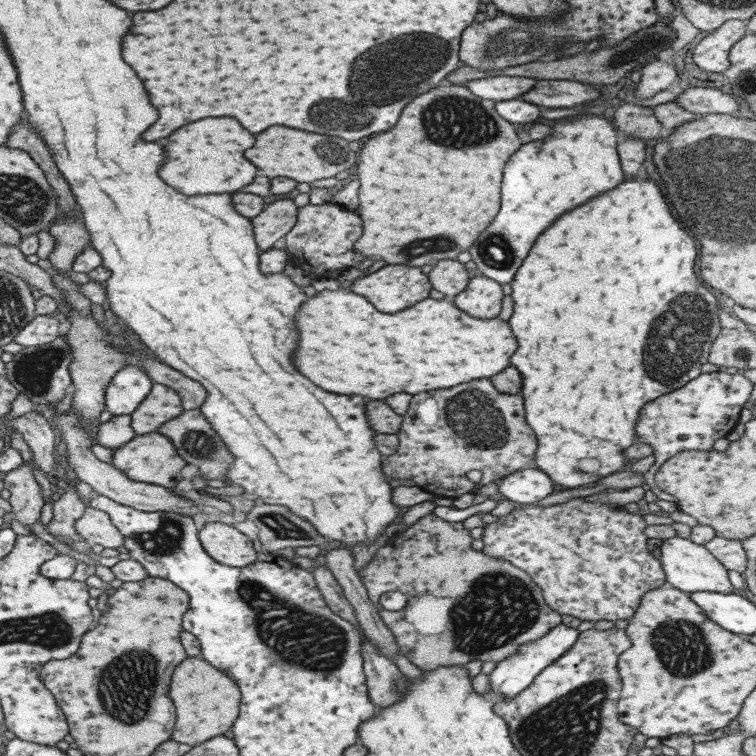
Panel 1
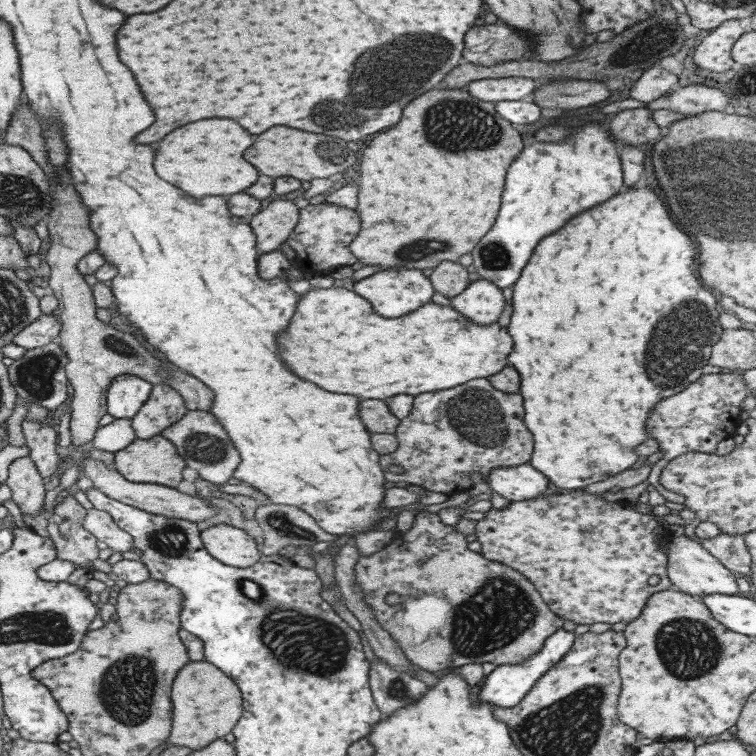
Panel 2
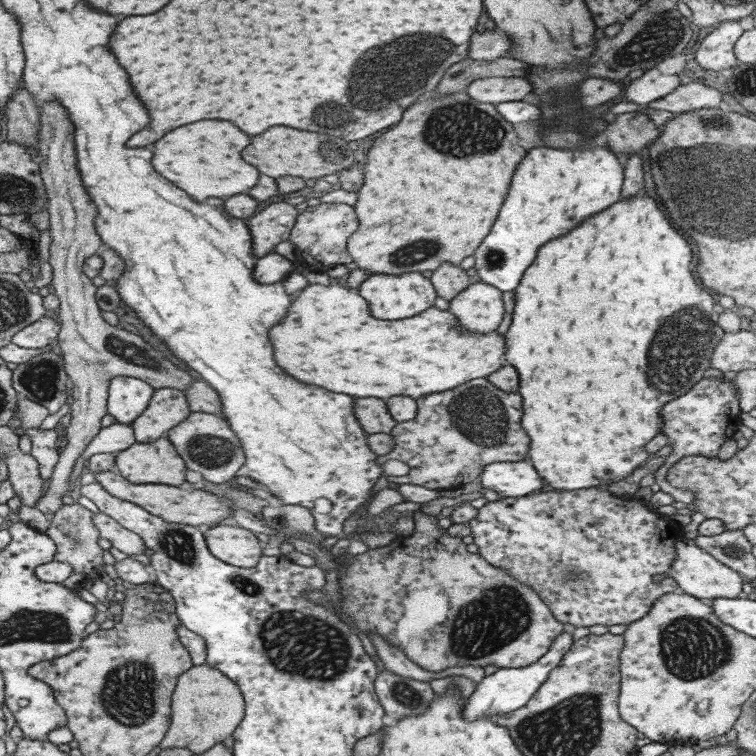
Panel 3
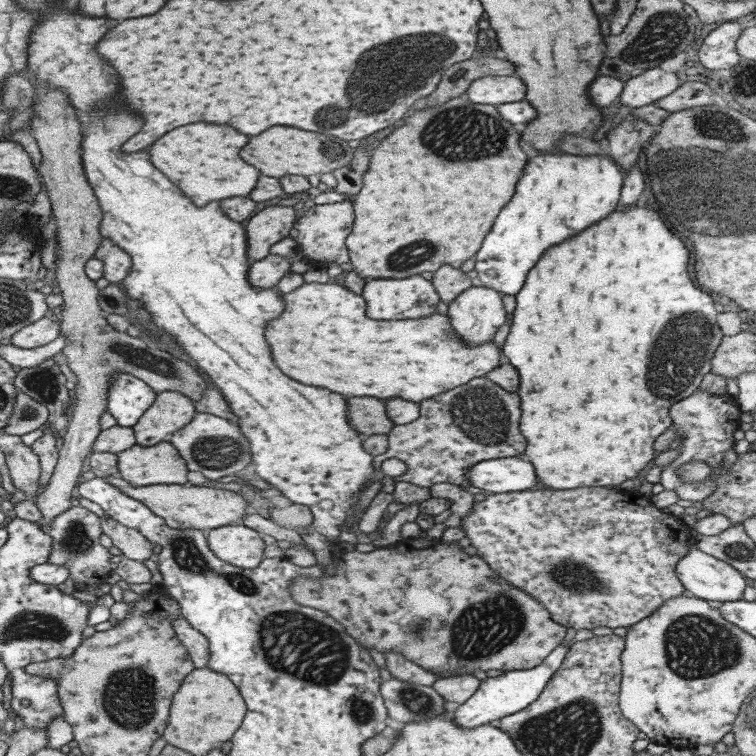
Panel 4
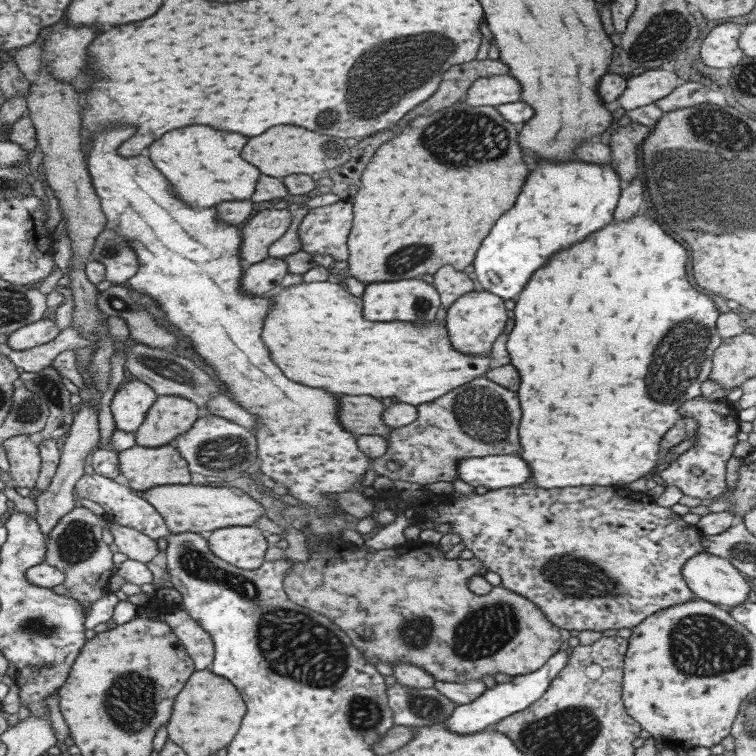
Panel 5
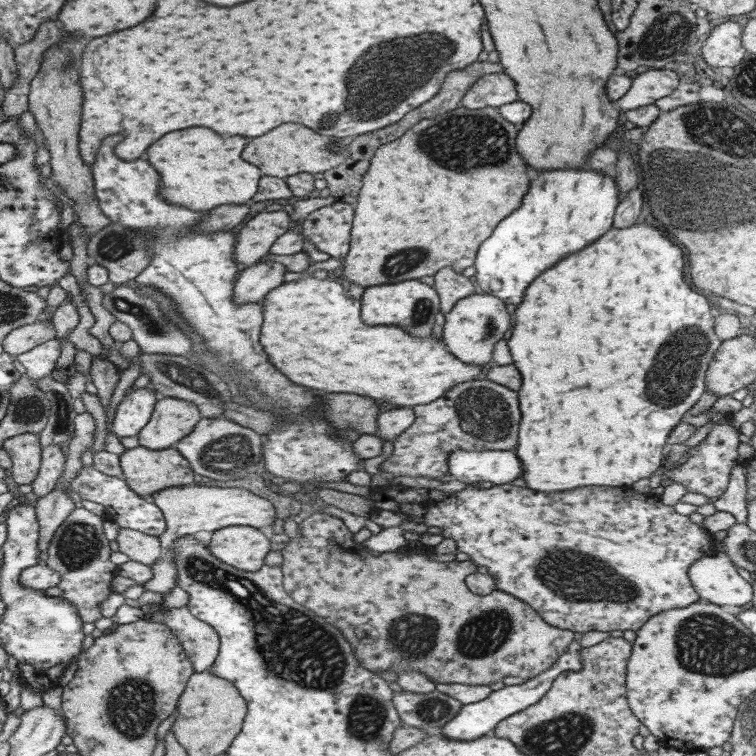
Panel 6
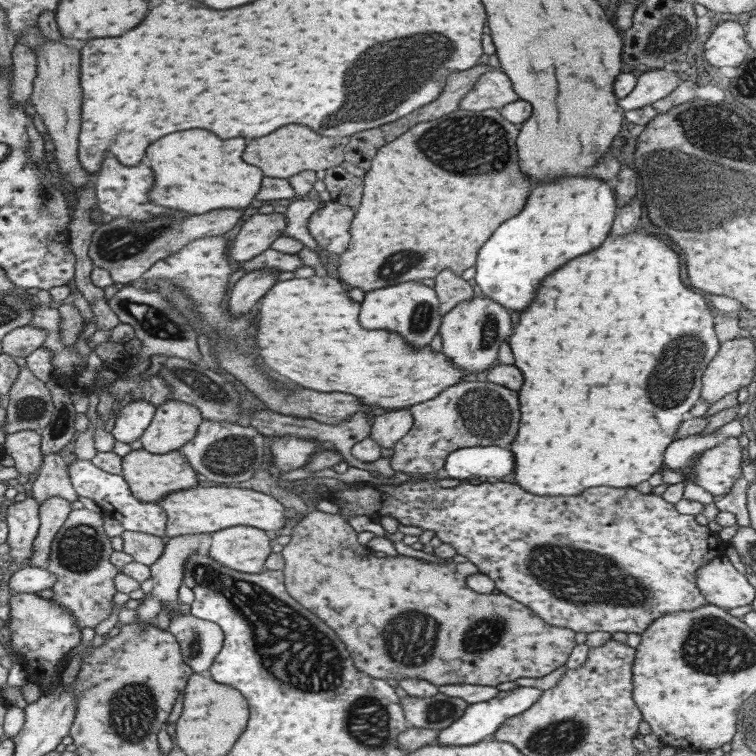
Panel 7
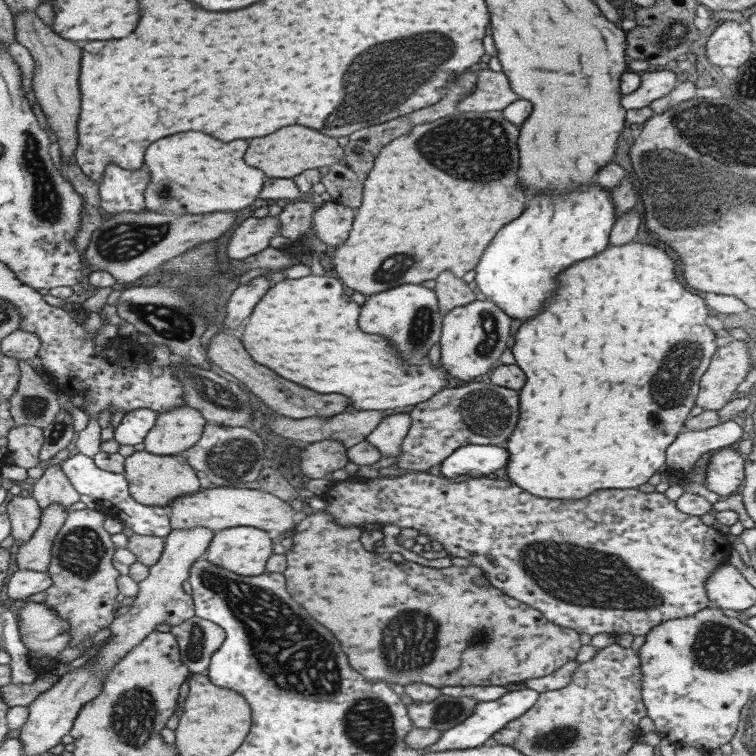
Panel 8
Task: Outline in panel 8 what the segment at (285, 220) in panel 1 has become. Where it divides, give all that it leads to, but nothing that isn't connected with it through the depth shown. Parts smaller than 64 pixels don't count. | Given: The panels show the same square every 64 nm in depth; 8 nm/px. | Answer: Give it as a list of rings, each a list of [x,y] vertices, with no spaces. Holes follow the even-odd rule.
[[[249,214],[241,221],[228,240],[226,254],[234,260],[244,260],[269,246],[276,233],[280,232],[280,218],[269,216],[251,217]]]

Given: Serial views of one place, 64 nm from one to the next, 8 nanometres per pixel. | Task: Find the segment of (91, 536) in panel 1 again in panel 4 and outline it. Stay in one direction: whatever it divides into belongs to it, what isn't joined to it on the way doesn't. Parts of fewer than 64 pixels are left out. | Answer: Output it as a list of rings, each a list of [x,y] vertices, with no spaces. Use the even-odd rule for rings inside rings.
[[[106,516],[101,518],[101,526],[103,533],[112,539],[112,544],[121,550],[124,557],[144,563],[157,552],[156,546],[138,530],[127,528]]]

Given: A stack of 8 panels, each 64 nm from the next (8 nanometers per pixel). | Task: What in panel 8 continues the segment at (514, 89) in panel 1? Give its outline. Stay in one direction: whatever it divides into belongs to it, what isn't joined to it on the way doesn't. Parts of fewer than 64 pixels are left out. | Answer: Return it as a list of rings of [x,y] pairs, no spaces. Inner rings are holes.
[[[482,69],[475,87],[459,102],[458,112],[502,111],[514,102],[514,92],[504,72]]]

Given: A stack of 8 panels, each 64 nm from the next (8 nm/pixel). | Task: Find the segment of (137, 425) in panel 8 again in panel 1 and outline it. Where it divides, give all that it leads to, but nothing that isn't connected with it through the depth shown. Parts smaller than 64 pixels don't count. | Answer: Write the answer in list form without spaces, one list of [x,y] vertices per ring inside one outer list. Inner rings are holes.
[[[126,364],[120,368],[106,386],[104,403],[113,416],[131,415],[148,396],[153,381],[140,368]]]

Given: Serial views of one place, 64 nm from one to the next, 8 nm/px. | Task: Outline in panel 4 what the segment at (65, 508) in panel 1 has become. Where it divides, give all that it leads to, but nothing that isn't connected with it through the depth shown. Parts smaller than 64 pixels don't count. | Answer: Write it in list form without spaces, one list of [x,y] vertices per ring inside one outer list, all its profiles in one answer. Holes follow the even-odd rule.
[[[81,505],[72,506],[60,515],[52,522],[47,533],[53,542],[48,562],[68,568],[69,577],[74,580],[76,590],[84,590],[94,595],[93,591],[107,582],[110,571],[115,568],[115,565],[110,563],[112,555],[109,548],[100,543],[99,536],[103,533],[101,518]]]

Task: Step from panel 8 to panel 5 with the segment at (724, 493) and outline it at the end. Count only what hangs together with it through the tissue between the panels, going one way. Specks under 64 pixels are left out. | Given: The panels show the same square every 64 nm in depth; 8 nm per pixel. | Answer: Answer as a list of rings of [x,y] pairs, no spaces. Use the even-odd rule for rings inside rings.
[[[703,396],[686,400],[678,411],[680,411],[680,418],[696,419],[699,427],[694,434],[696,438],[693,446],[680,455],[676,462],[666,465],[660,472],[661,477],[667,486],[676,486],[689,497],[706,501],[722,496],[727,490],[727,461],[733,458],[732,452],[738,444],[736,437],[740,430],[738,412],[726,401],[710,401]],[[693,469],[701,469],[701,474],[695,476]]]

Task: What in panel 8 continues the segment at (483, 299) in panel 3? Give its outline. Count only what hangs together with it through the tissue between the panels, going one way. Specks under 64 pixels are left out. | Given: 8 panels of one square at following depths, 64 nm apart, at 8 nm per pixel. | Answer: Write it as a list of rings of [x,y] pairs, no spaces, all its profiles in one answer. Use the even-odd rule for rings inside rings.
[[[474,300],[470,304],[458,306],[443,316],[440,363],[444,370],[462,382],[472,382],[474,378],[488,374],[500,365],[500,356],[511,337],[512,319],[494,302]]]

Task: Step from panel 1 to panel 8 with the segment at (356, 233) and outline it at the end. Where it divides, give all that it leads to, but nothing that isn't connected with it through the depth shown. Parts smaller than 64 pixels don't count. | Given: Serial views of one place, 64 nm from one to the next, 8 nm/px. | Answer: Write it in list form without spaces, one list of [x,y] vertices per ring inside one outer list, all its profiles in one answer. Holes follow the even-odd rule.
[[[326,201],[310,218],[317,237],[334,248],[348,240],[356,210],[352,207]]]

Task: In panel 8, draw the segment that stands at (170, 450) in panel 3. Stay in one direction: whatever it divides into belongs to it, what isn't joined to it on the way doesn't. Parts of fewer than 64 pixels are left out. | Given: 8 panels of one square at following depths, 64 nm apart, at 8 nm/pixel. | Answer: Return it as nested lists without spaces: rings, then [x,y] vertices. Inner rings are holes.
[[[145,450],[135,451],[125,459],[123,473],[129,483],[130,497],[146,506],[169,506],[170,502],[195,494],[205,486],[203,477],[188,465],[184,455],[157,456]]]

